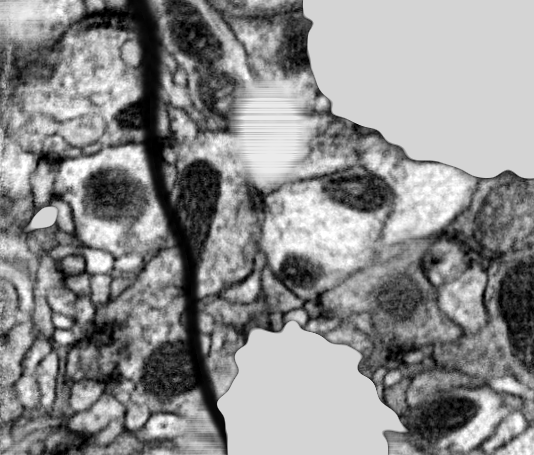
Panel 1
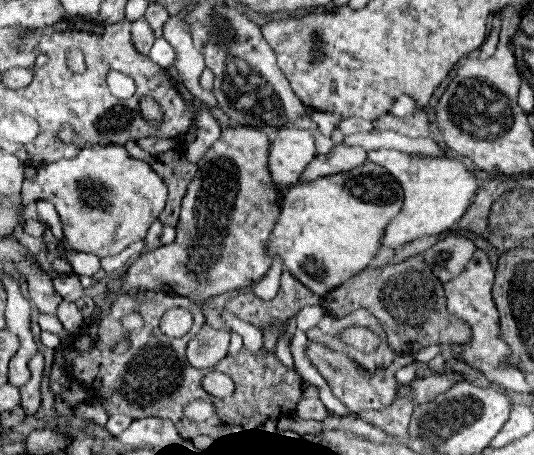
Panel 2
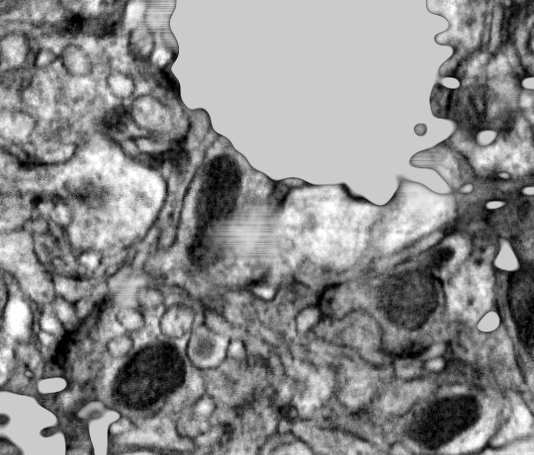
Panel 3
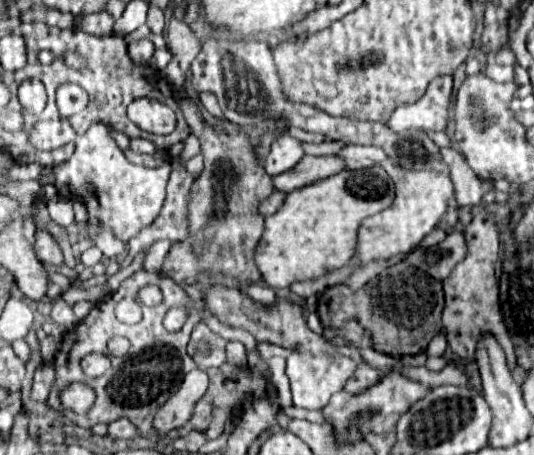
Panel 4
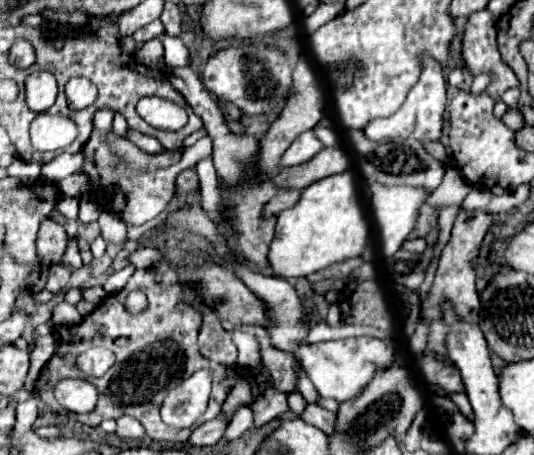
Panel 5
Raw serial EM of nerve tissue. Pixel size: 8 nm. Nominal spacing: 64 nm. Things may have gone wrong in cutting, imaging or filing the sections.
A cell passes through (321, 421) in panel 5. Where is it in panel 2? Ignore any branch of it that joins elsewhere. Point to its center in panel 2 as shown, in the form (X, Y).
(352, 449)

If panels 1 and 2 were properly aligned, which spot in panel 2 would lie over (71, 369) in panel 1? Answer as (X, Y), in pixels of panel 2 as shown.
(57, 372)

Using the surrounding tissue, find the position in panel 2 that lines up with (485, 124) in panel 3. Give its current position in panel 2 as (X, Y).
(485, 124)

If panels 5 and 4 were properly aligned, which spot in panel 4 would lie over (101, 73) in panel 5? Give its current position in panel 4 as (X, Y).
(90, 78)

